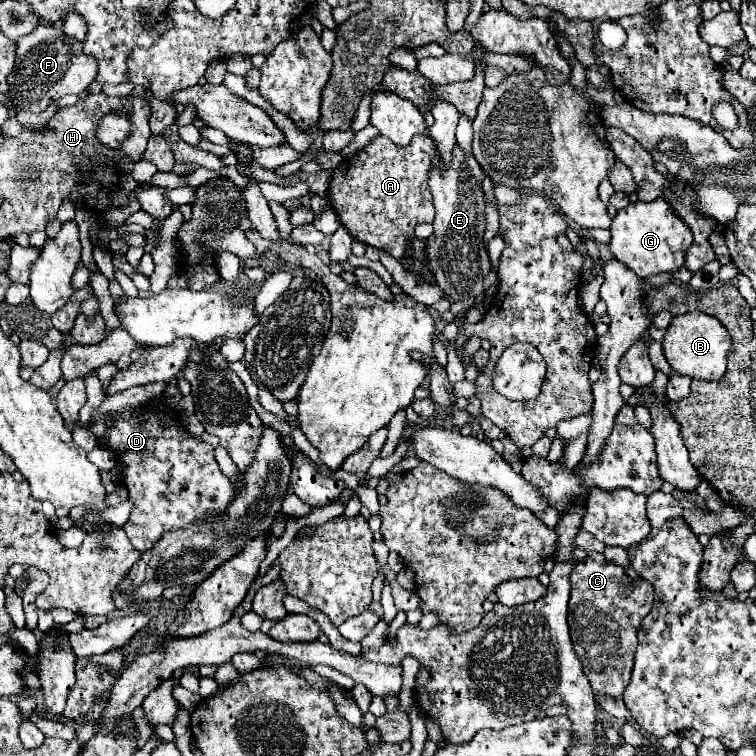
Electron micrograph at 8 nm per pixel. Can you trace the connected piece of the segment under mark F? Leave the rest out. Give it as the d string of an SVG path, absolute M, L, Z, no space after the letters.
M38 24L32 34L20 38L16 48L16 66L8 76L10 98L30 112L44 112L54 100L66 94L80 94L96 78L96 58L82 54L82 42L68 38L52 24Z

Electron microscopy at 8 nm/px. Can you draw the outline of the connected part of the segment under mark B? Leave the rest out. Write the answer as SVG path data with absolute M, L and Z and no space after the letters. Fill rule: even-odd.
M686 312L674 316L664 336L664 356L674 372L700 380L720 380L726 372L726 352L730 350L730 336L726 328L704 312Z

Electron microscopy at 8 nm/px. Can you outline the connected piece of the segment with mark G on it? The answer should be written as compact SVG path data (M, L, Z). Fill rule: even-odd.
M658 198L650 204L630 202L626 208L618 210L618 216L610 226L612 256L624 262L640 278L650 278L660 272L676 272L684 266L684 252L692 244L690 228L672 212L670 204L664 198Z

